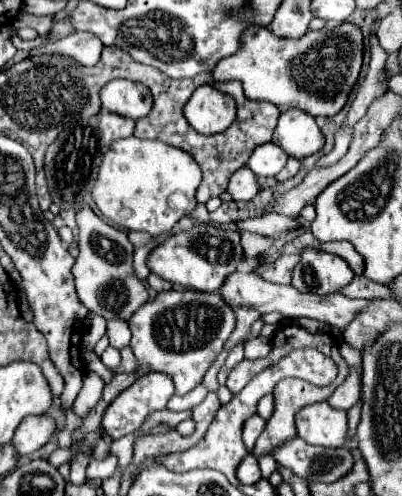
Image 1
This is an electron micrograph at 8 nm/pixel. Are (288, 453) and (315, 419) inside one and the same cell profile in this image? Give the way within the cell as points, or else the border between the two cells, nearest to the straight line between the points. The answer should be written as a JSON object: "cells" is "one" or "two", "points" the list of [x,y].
{"cells":"two","points":[[297,436],[300,437],[300,439],[303,439],[306,443],[309,443],[310,445],[317,445],[327,448],[342,448],[347,445],[350,445]]}

